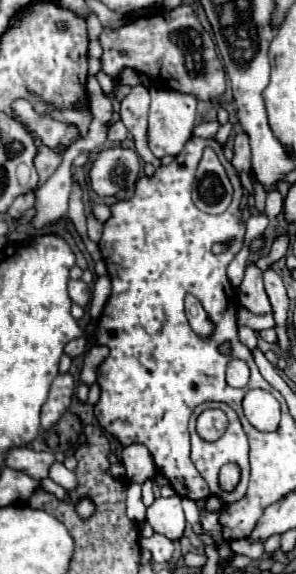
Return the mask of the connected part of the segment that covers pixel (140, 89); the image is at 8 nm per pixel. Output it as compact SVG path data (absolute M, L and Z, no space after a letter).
M138 84L132 88L132 92L122 100L120 104L120 118L128 132L136 140L136 150L142 156L144 162L154 164L154 168L160 168L162 162L150 152L146 142L146 128L148 128L148 110L150 110L150 94L148 88Z

